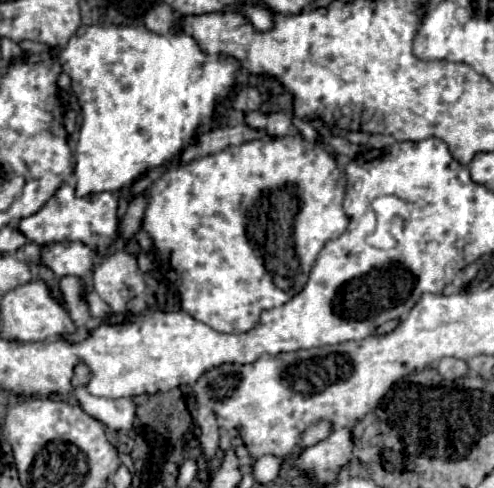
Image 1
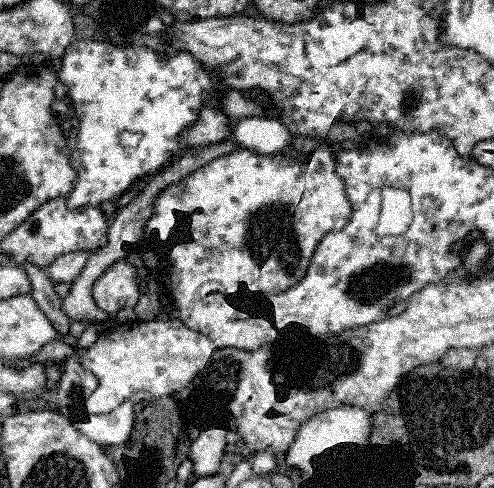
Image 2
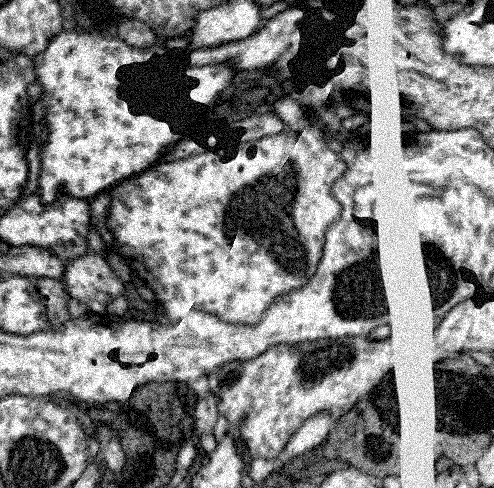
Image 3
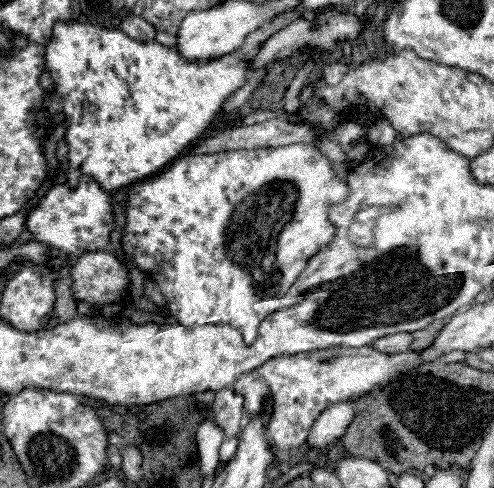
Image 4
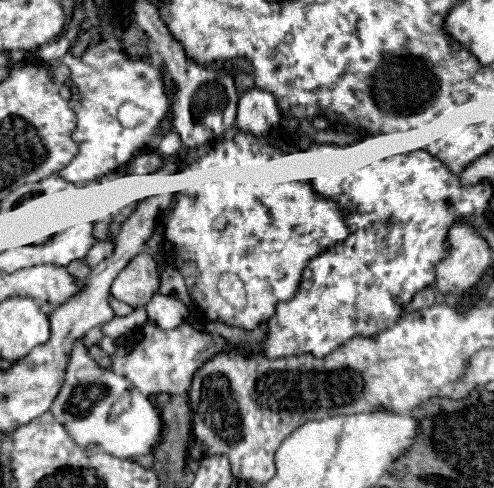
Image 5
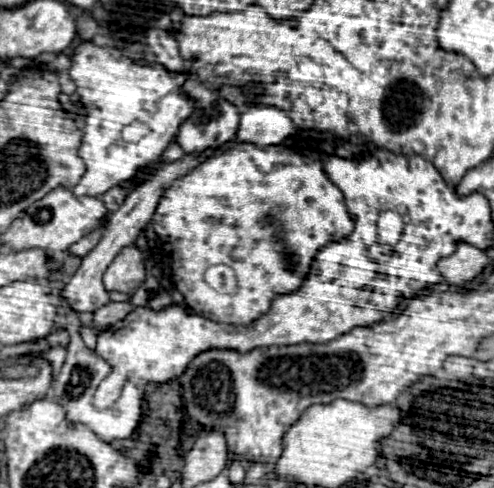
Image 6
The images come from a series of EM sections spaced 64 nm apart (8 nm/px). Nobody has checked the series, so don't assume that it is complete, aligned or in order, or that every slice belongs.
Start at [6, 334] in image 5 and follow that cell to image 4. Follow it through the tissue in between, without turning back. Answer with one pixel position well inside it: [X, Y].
[28, 297]

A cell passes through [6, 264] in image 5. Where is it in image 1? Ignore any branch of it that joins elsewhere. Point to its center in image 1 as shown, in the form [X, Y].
[93, 220]

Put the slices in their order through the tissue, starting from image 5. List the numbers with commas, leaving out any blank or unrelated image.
5, 6, 2, 1, 3, 4

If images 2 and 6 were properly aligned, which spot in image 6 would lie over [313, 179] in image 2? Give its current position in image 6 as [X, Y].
[314, 189]

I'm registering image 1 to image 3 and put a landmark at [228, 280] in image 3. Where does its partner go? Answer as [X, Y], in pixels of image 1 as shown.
[226, 294]

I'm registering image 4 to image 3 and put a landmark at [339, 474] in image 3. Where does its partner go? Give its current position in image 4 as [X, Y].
[360, 467]

